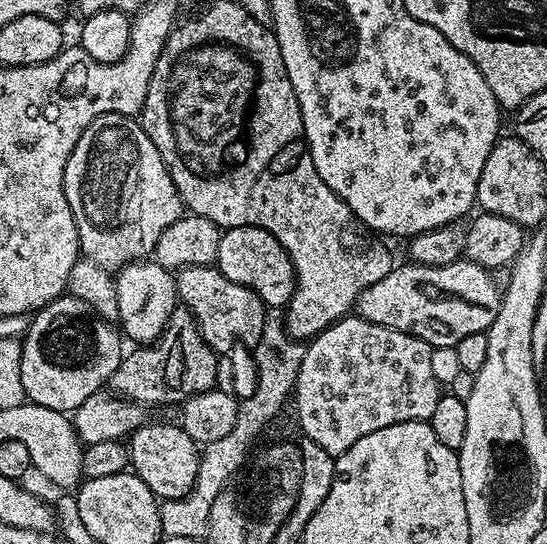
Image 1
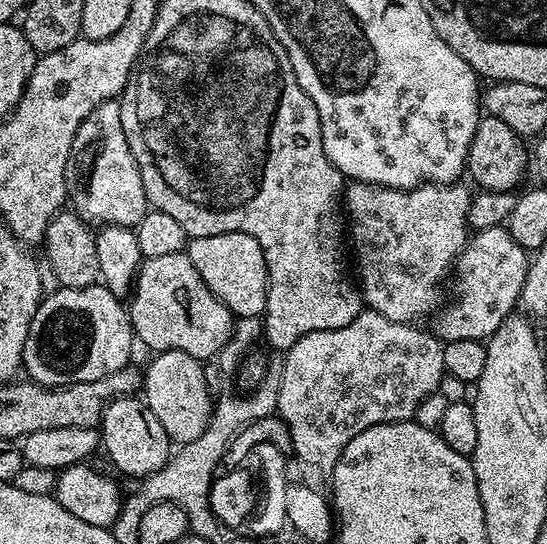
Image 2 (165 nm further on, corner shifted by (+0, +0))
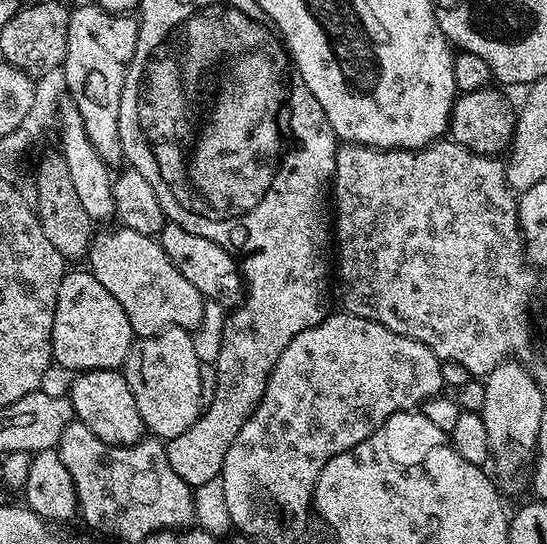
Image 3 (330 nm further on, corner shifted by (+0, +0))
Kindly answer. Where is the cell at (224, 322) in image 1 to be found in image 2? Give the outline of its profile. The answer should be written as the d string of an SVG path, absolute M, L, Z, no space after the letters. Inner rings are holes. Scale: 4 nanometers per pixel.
M187 251L145 259L136 274L131 300L127 310L135 339L152 348L153 353L173 348L182 350L182 354L190 354L190 358L208 362L224 352L226 342L232 336L232 311L208 289L206 282L202 282Z

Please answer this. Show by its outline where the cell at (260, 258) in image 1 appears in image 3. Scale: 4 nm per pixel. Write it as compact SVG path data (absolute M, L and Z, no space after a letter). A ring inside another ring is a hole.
M168 222L158 237L162 250L183 276L204 296L205 301L218 302L221 308L231 310L238 308L244 301L246 289L244 278L240 275L240 266L235 256L227 252L218 242L210 242L210 238L202 238L198 234L190 234L190 230L182 230L182 226Z

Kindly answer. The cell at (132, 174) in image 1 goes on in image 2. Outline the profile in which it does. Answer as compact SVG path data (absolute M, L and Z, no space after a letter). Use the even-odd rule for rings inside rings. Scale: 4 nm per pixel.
M119 99L102 102L80 123L66 170L68 200L77 216L92 226L117 224L132 228L150 211L138 162L122 130Z

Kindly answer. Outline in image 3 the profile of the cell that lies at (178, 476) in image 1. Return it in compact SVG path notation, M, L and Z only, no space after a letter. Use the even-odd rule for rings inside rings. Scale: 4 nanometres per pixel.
M114 368L90 370L79 373L73 380L76 381L72 384L70 399L75 419L94 430L94 434L98 434L102 442L130 446L145 439L142 414L138 414L138 402L134 402L134 394L130 394L128 377L123 371Z

